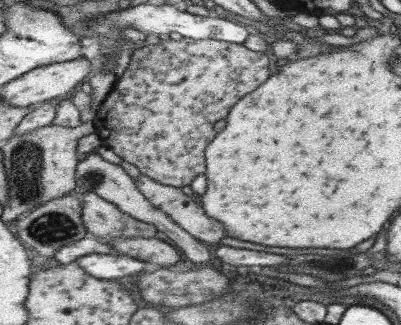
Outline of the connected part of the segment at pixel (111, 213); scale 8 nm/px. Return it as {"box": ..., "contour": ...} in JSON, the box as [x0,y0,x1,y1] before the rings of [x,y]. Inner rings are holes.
{"box":[82,191,160,241],"contour":[[[83,191],[82,217],[90,237],[109,241],[112,238],[157,236],[160,230],[149,222],[123,212],[93,191]]]}

